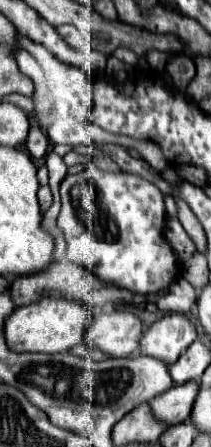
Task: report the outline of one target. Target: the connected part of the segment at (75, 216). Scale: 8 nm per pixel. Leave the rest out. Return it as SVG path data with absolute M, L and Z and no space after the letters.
M87 166L79 174L69 174L61 182L61 212L57 218L57 228L63 232L67 242L67 258L73 264L85 266L97 278L125 288L137 294L155 294L167 288L179 274L177 258L169 246L163 226L165 226L165 196L153 182L139 178L139 174L127 172L103 172L97 166Z

